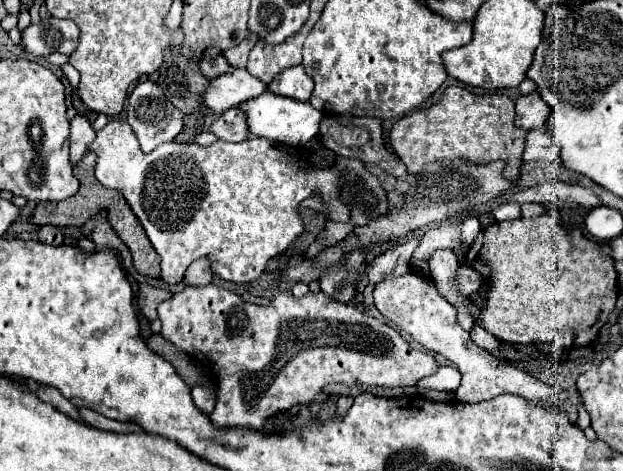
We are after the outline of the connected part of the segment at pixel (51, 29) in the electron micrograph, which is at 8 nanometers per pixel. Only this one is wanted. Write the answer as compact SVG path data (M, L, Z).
M42 19L40 25L30 25L22 33L24 51L46 57L50 53L72 55L78 45L78 25L68 19Z

